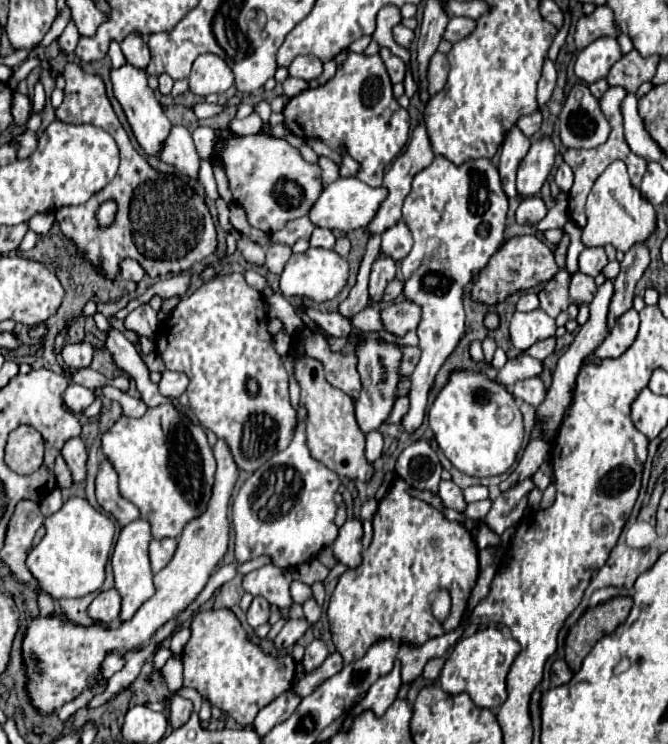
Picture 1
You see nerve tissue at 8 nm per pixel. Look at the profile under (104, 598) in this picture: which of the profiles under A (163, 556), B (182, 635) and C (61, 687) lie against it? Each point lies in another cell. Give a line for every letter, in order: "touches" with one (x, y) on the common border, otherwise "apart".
A: apart
B: apart
C: touches (107, 625)

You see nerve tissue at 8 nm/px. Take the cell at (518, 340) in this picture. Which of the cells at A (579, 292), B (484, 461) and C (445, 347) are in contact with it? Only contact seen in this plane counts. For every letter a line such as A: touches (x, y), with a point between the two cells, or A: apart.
A: apart
B: apart
C: apart

